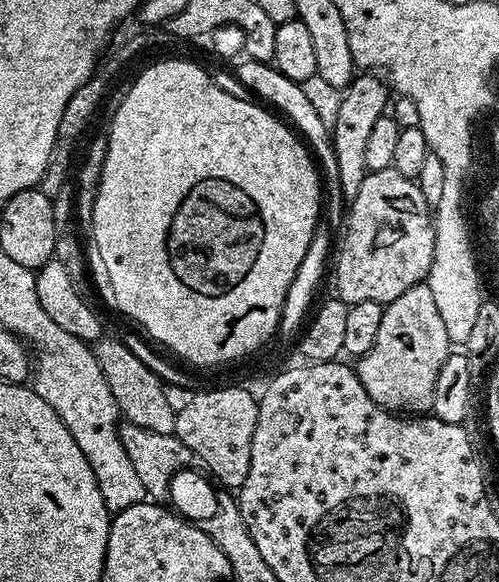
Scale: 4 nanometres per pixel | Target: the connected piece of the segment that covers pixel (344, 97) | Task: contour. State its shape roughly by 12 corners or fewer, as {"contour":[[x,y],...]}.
{"contour":[[360,74],[339,97],[330,132],[345,201],[358,194],[370,129],[390,88]]}

